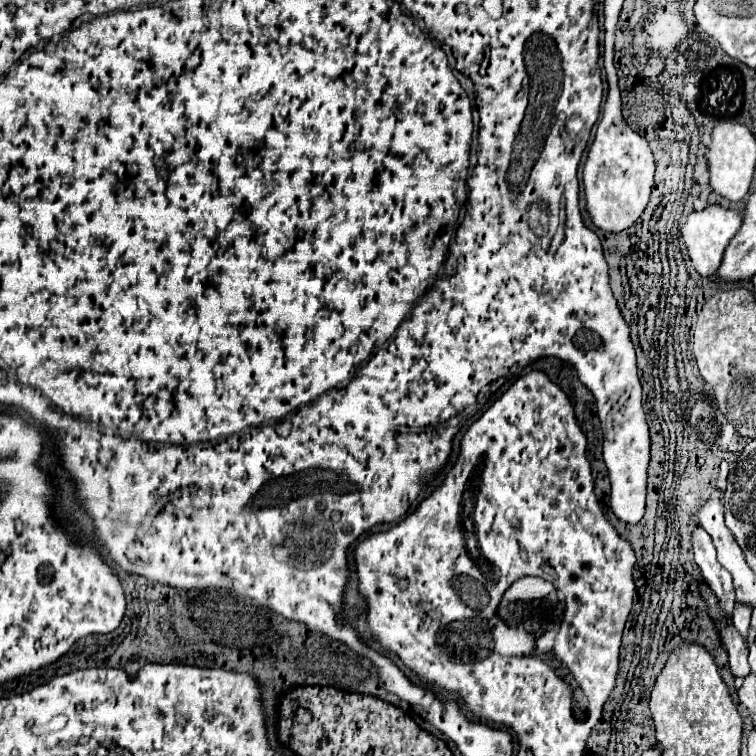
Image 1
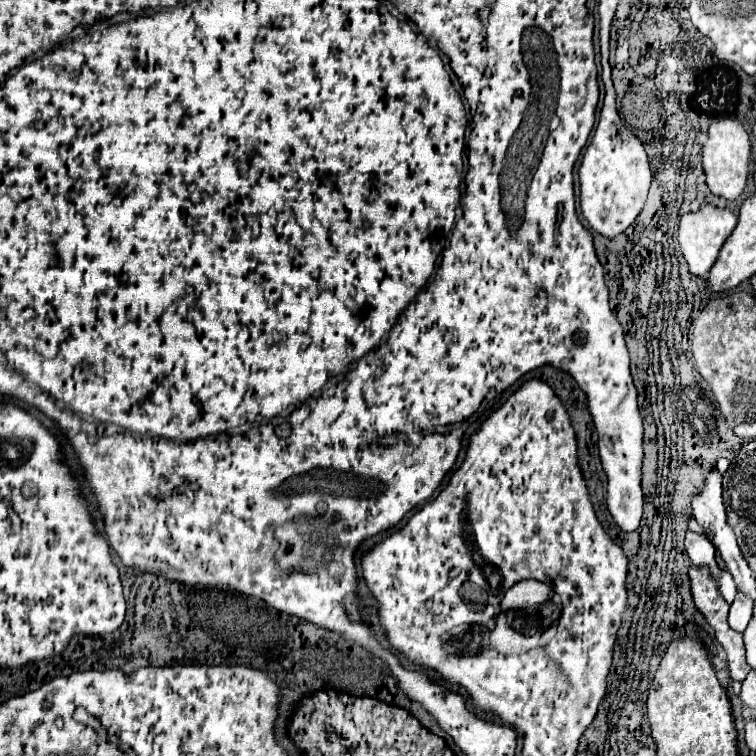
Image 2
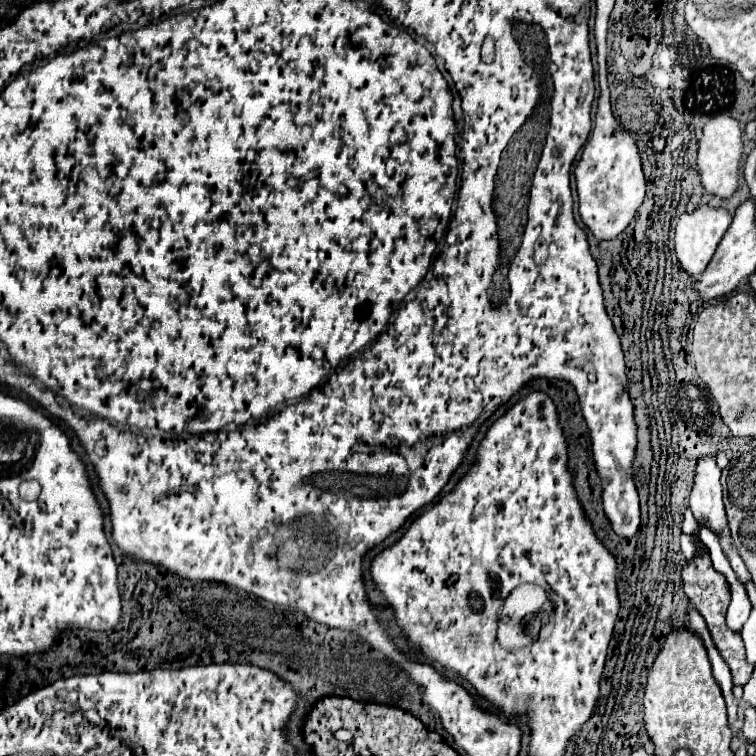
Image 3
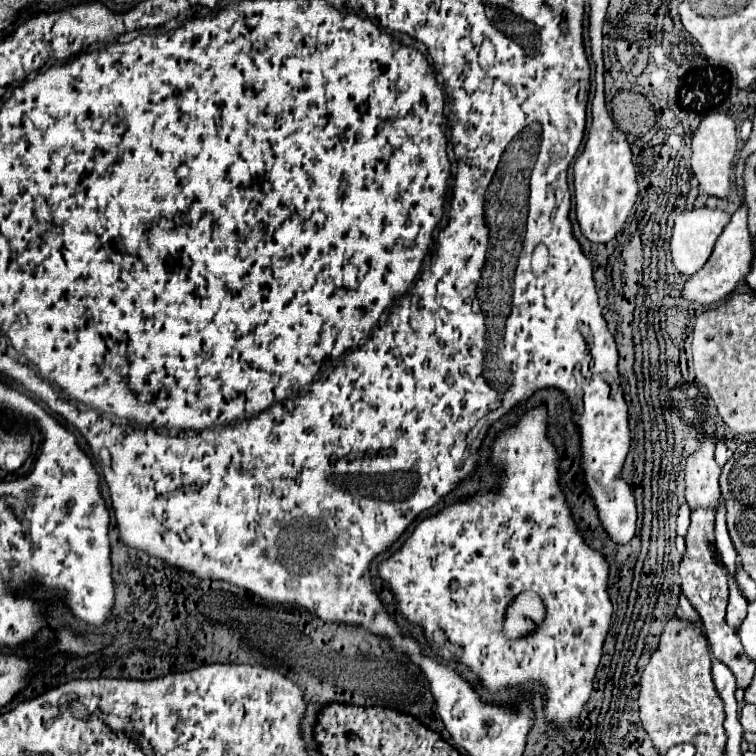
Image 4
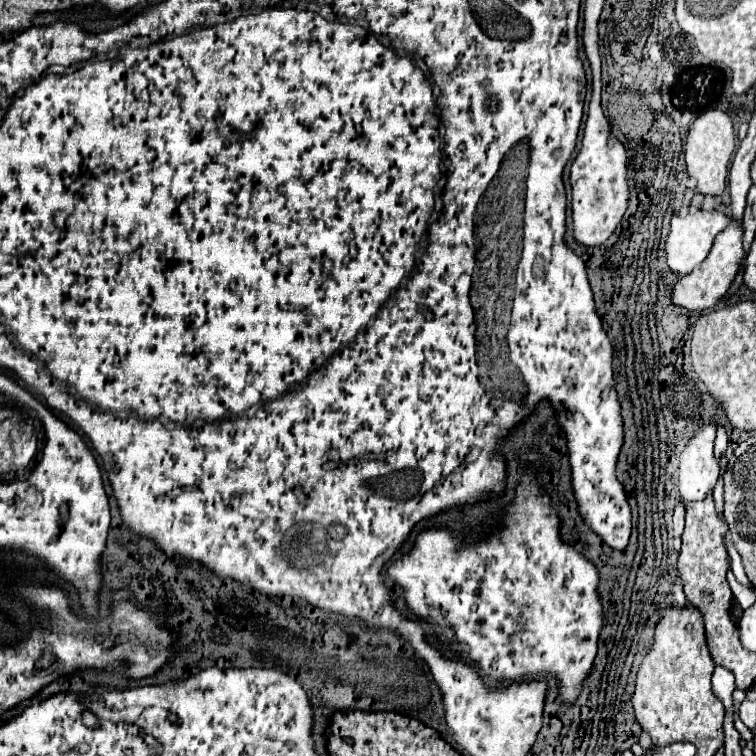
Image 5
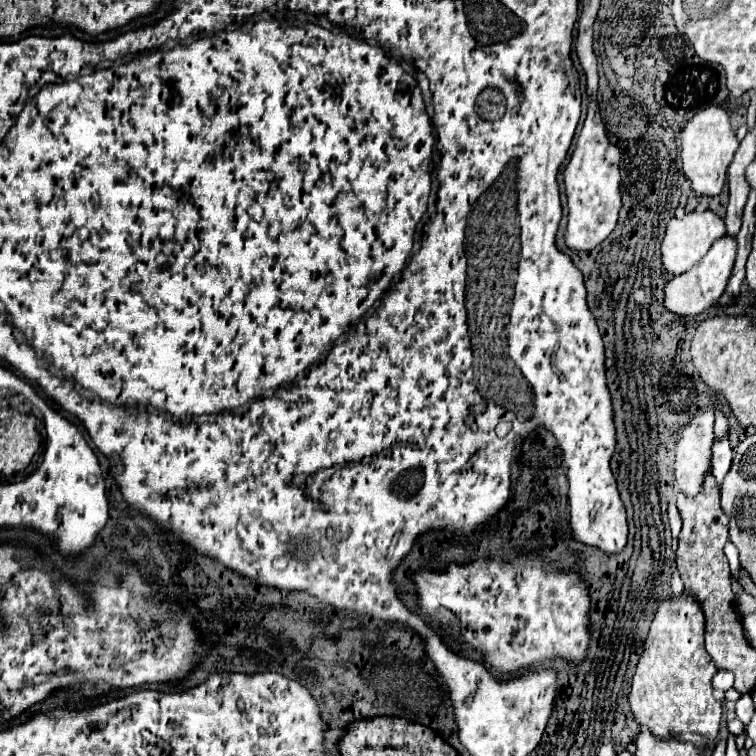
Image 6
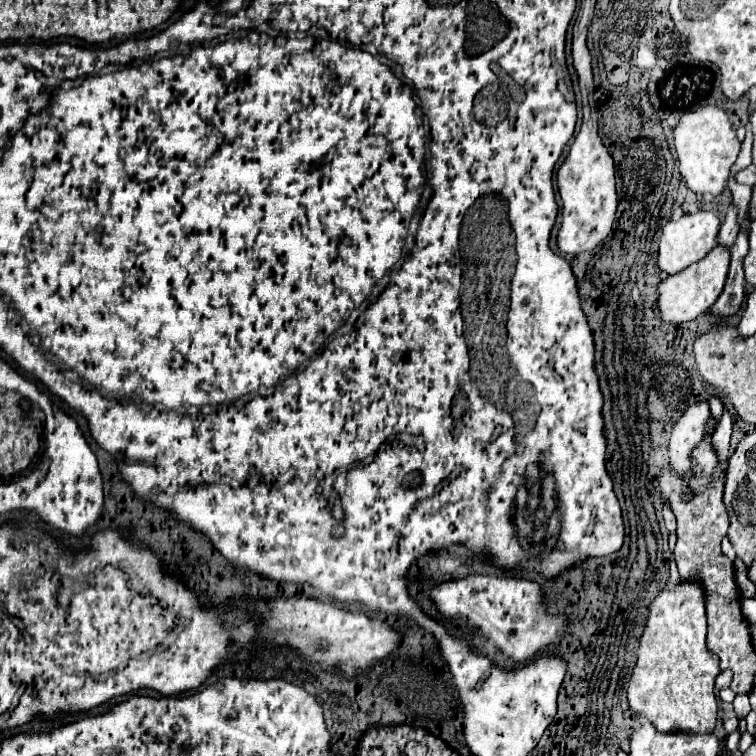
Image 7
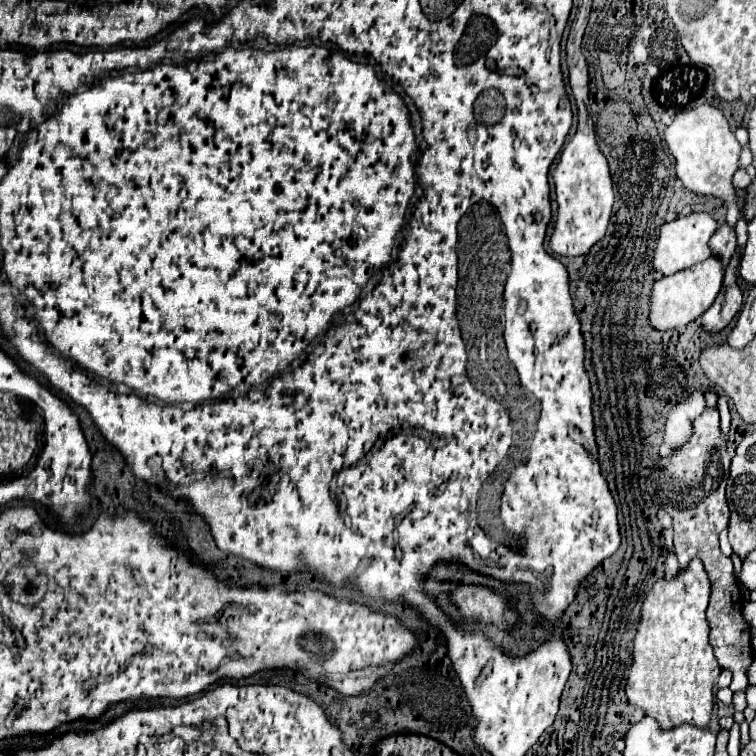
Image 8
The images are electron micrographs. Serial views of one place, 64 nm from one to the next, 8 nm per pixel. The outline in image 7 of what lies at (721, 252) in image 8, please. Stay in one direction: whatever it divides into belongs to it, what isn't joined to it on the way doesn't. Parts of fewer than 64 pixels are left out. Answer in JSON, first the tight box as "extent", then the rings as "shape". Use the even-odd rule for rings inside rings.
{"extent":[720,202,740,246],"shape":[[[732,202],[730,208],[728,208],[728,214],[726,214],[724,222],[722,222],[722,228],[720,228],[720,244],[732,246],[734,240],[736,240],[736,236],[738,236],[738,232],[740,232],[740,224],[738,224],[738,208],[736,208],[734,202]]]}

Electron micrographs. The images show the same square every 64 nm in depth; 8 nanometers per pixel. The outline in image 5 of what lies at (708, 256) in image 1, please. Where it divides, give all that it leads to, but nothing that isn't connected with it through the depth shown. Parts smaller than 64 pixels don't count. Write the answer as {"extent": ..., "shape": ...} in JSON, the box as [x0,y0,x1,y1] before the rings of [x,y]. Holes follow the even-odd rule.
{"extent":[666,210,730,276],"shape":[[[696,210],[688,216],[672,216],[670,236],[666,240],[666,258],[670,270],[674,270],[678,276],[688,276],[698,264],[702,264],[712,248],[712,242],[716,234],[720,234],[730,224],[730,218],[718,210]]]}

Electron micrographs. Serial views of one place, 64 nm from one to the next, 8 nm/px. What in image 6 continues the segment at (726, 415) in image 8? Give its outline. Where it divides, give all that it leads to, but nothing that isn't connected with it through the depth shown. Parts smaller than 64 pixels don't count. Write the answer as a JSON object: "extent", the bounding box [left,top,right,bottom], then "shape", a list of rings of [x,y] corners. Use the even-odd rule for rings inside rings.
{"extent":[712,438,732,487],"shape":[[[728,438],[724,440],[714,440],[714,446],[712,446],[712,474],[716,476],[716,484],[721,487],[721,484],[730,468],[730,462],[732,462],[732,448],[728,444]]]}

